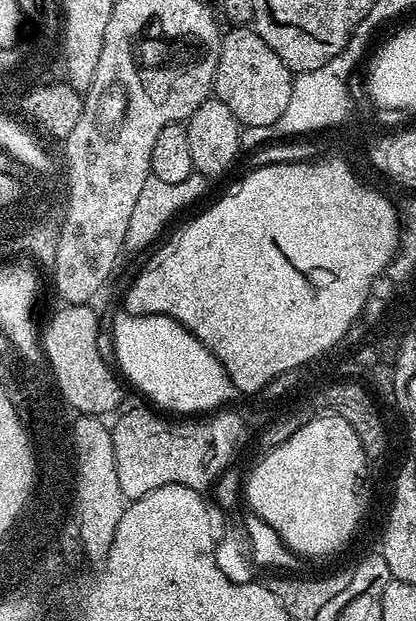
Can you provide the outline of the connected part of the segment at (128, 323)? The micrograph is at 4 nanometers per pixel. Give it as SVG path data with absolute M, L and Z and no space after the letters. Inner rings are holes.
M118 312L112 324L117 367L126 380L128 378L151 398L153 405L172 412L202 414L239 397L239 390L230 380L224 365L209 352L197 335L185 329L180 322L164 314Z

